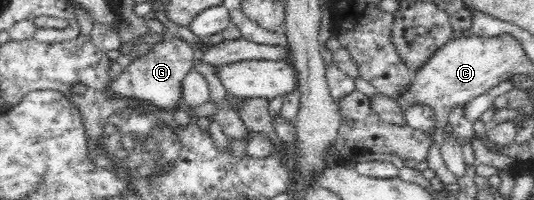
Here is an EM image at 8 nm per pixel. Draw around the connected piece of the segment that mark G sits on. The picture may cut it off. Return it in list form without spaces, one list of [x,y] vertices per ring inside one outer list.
[[[174,36],[164,37],[164,40],[160,41],[152,46],[148,54],[134,59],[118,78],[111,79],[107,86],[107,92],[110,96],[143,100],[166,112],[173,113],[178,108],[186,110],[183,108],[182,82],[186,74],[193,68],[195,50],[184,40]]]

